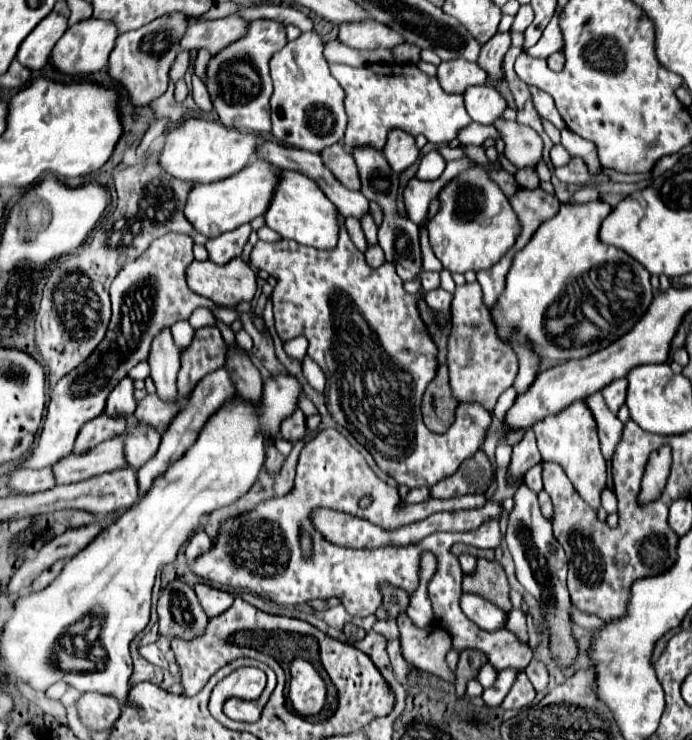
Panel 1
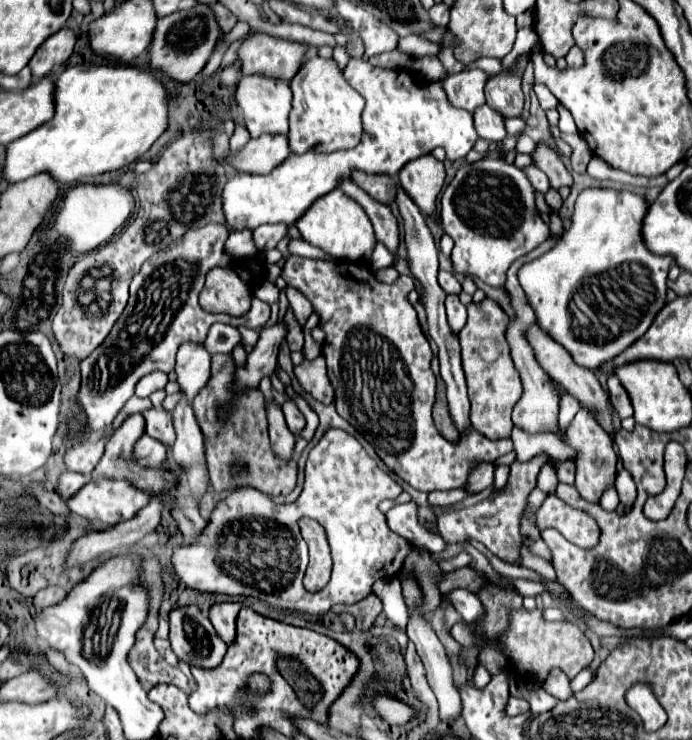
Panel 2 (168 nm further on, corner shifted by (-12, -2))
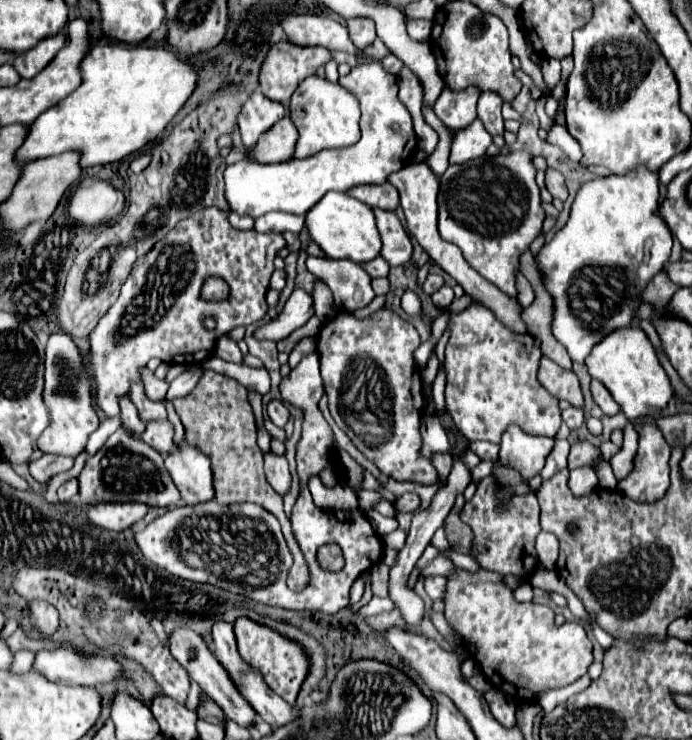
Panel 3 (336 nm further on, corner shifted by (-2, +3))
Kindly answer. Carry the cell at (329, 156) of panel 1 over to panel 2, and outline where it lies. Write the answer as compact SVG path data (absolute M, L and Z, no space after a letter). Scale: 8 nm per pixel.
M356 171L356 175L352 175L352 181L380 203L388 205L396 199L398 183L396 179L388 179L388 175L360 175L360 171Z

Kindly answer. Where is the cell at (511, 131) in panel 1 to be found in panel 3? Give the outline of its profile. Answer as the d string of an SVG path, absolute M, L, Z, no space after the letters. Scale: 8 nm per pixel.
M548 168L546 170L546 188L548 188L548 192L554 198L560 198L560 200L566 200L568 198L564 176L558 170L554 170L554 168Z

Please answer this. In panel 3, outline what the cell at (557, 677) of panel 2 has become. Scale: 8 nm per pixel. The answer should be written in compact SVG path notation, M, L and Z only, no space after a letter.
M582 676L582 678L578 678L576 682L572 682L572 684L568 684L568 686L562 686L562 688L558 688L558 690L546 690L546 692L542 692L542 694L536 698L536 702L542 706L542 710L548 710L548 712L550 712L554 706L558 706L558 704L566 702L570 696L582 692L588 684L590 684L590 678L588 678L588 676Z

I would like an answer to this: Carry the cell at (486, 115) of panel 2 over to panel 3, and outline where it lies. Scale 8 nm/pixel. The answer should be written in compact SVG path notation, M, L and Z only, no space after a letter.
M476 118L466 130L460 130L454 136L450 150L450 164L462 164L482 156L490 144L492 144L492 136L482 126L482 120Z

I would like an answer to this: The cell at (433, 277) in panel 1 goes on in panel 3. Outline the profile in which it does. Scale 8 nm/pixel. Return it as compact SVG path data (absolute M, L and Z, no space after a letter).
M430 272L428 278L426 278L426 282L422 284L422 288L424 288L426 294L434 294L442 286L444 286L444 278L440 274L434 274L434 272Z

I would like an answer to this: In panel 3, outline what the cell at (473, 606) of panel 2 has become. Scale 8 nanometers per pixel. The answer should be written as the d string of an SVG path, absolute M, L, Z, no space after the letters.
M430 576L430 578L426 578L426 594L432 600L444 600L446 582L448 582L446 576Z

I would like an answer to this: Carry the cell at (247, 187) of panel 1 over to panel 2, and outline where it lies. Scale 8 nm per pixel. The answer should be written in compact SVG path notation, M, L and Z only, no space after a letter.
M350 59L344 77L366 99L362 115L366 131L362 133L360 145L334 153L292 153L284 163L280 163L280 167L276 167L276 171L270 171L268 175L236 173L228 179L222 193L224 215L232 229L256 229L264 223L292 225L316 199L350 179L352 171L394 177L408 161L418 159L436 147L446 149L448 161L464 159L474 147L476 129L472 115L448 105L442 83L428 83L422 87L404 69L372 67L364 59Z

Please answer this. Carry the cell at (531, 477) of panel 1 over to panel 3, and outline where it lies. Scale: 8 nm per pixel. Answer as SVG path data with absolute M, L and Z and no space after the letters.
M576 442L572 448L570 448L570 458L568 458L568 470L574 470L578 466L592 466L596 456L600 454L600 450L588 442Z

